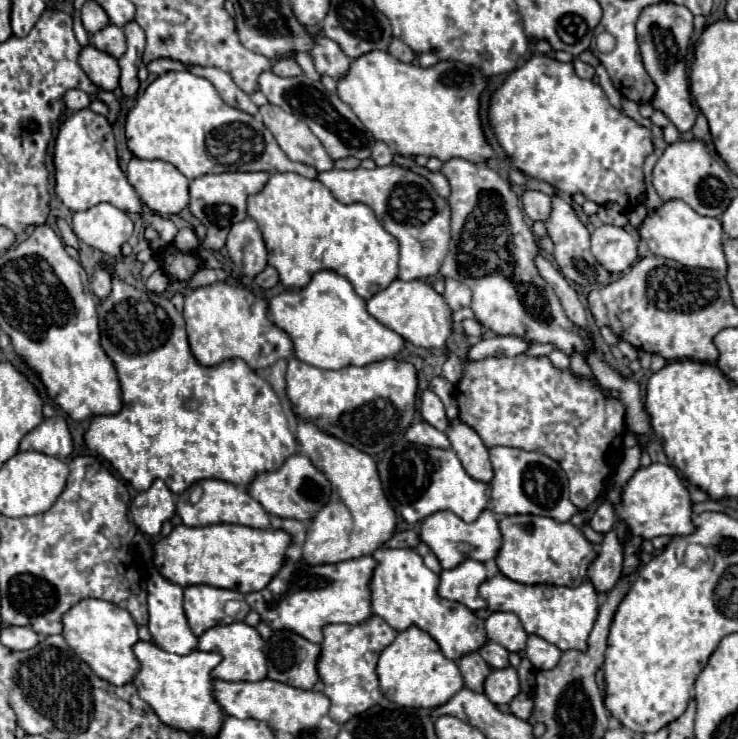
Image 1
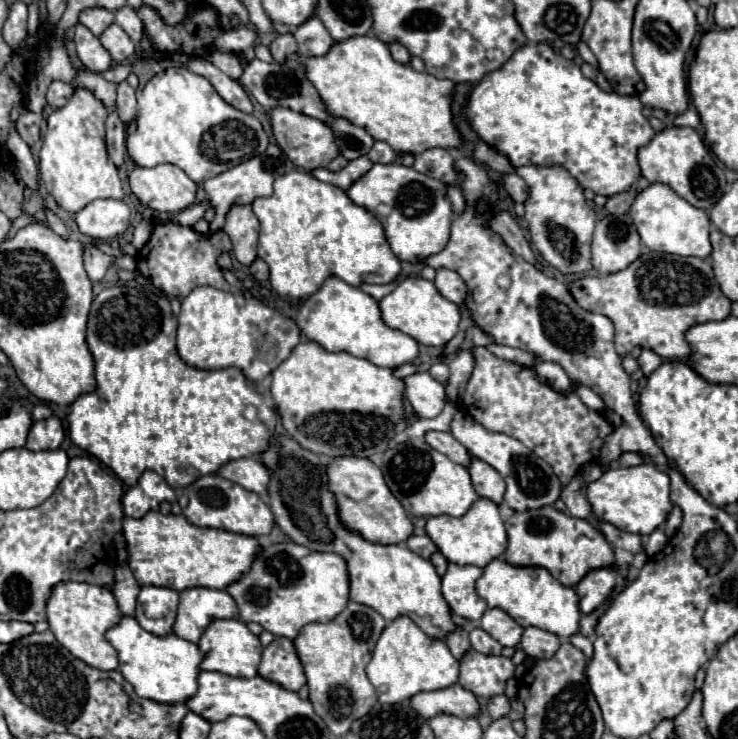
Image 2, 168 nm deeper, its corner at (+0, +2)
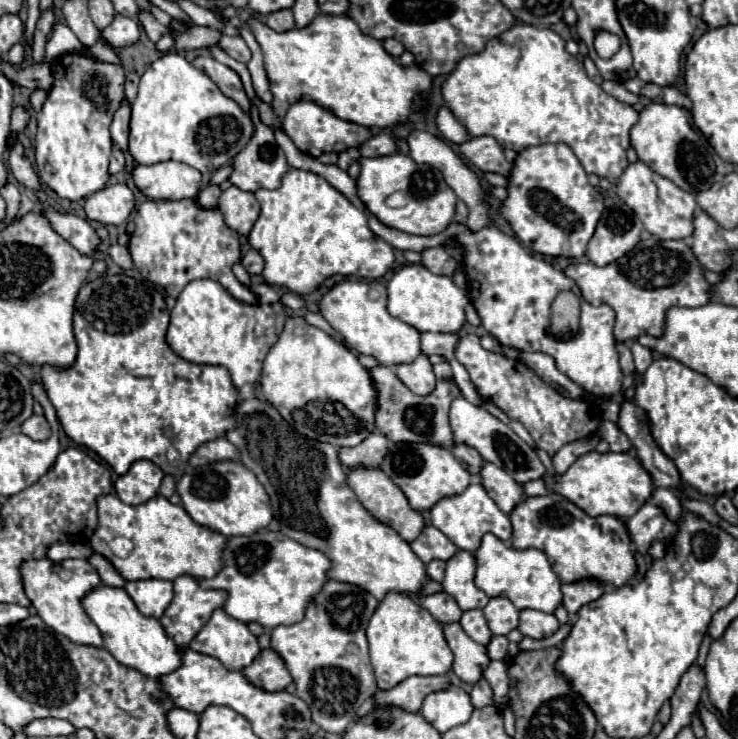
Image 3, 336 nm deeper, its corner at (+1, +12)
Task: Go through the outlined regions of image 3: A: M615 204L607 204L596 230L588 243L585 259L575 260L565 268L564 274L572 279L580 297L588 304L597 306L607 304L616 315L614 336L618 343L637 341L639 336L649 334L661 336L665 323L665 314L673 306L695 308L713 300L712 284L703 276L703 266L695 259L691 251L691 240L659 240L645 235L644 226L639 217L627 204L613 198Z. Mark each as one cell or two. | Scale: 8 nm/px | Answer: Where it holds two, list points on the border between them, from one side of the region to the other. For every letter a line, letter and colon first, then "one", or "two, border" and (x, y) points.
A: two, border (643, 235), (629, 251), (605, 265), (596, 265), (590, 260), (584, 259)

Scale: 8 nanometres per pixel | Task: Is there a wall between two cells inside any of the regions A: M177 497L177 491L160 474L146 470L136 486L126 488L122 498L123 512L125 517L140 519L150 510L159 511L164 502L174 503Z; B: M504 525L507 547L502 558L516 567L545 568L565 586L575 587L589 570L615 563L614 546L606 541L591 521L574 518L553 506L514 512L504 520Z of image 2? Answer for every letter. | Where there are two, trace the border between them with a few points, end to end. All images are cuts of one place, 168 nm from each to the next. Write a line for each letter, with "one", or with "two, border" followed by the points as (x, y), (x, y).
A: one
B: one

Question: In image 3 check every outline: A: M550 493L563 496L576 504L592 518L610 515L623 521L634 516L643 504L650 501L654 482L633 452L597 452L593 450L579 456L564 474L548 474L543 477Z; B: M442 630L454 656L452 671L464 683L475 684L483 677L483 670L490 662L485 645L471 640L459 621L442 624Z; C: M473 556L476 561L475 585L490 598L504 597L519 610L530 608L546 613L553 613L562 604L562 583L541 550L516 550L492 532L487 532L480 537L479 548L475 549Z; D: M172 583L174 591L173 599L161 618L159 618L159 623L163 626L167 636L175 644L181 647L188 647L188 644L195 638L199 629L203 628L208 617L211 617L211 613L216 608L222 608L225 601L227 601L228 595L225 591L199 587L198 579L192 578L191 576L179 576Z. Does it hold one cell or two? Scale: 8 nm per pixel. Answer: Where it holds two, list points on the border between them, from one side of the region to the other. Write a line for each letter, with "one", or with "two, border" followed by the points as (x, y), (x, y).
A: one
B: one
C: one
D: one

